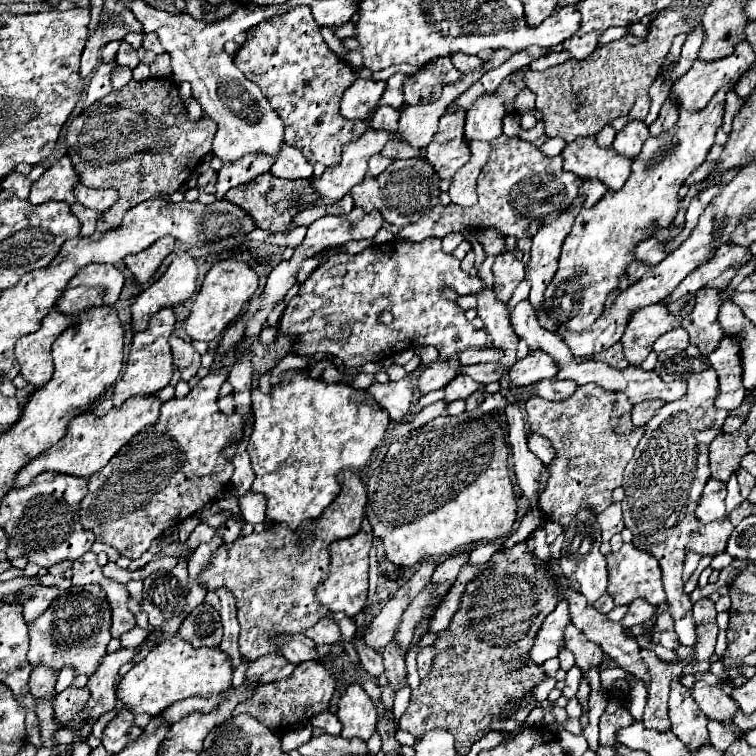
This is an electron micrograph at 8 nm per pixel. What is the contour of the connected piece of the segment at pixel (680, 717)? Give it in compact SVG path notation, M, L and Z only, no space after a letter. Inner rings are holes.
M679 681L671 687L669 719L671 731L689 747L689 751L707 745L707 717L693 701L691 689L683 687Z

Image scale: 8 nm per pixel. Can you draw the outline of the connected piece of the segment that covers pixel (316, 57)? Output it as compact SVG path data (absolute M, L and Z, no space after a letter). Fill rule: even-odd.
M295 7L283 15L275 15L251 29L247 29L247 41L235 55L235 65L243 71L243 75L257 83L263 95L269 99L271 107L277 109L285 123L285 143L297 147L309 163L321 161L323 165L337 165L341 161L341 147L349 141L359 139L367 131L367 123L349 121L339 115L339 101L343 91L353 85L355 75L351 67L341 61L323 41L319 33L319 25L311 15L309 7Z

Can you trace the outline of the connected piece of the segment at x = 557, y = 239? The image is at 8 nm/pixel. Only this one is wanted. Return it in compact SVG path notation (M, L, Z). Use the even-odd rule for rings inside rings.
M577 197L571 203L571 207L565 211L565 215L561 215L549 225L541 225L533 237L531 259L525 265L525 281L531 283L529 301L533 309L537 311L543 307L543 291L551 283L557 271L557 259L561 253L561 245L565 237L569 235L577 213L581 211L581 203L583 203L583 197Z

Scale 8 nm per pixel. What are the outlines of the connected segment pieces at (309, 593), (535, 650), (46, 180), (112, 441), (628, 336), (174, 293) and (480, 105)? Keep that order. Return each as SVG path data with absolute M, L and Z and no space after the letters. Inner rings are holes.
M343 471L337 481L341 493L321 517L305 519L295 531L285 527L285 523L271 523L271 527L261 533L239 535L233 543L219 545L207 567L199 573L203 589L227 589L233 593L241 623L239 653L243 659L255 661L269 653L281 653L281 645L277 643L281 635L293 637L305 633L325 617L327 609L315 601L315 591L329 577L329 545L361 529L363 505L367 503L361 475Z
M559 601L557 607L545 617L541 629L537 631L535 643L525 657L525 663L543 663L551 657L557 657L559 649L563 647L563 629L569 623L567 603Z
M65 155L31 185L29 203L41 205L47 201L63 201L67 205L73 205L75 197L71 191L77 181L79 179L77 173L73 171L71 159Z
M137 395L137 397L127 399L121 407L113 407L103 417L97 417L95 413L77 415L75 419L71 419L71 423L67 427L67 433L61 441L57 441L53 447L49 447L47 451L43 451L35 459L29 459L29 463L23 465L23 469L19 469L19 473L13 481L13 489L29 487L29 483L37 475L47 473L47 471L89 479L93 473L101 471L109 463L109 459L119 451L119 447L123 447L137 431L141 431L147 425L157 421L161 403L163 401L159 401L153 395Z
M663 303L647 305L637 309L625 327L621 337L623 353L631 365L641 365L645 357L651 353L651 345L663 333L677 329L681 325L681 317L667 311Z
M181 253L167 267L165 275L145 289L133 303L133 329L145 329L151 315L163 307L173 307L179 301L189 299L195 293L197 283L197 259Z
M487 95L479 99L469 111L465 119L465 139L467 141L493 141L501 131L501 123L505 117L503 99L497 95Z

